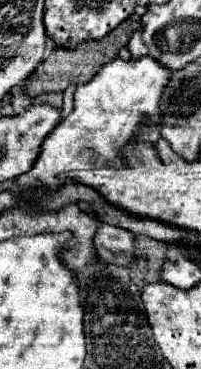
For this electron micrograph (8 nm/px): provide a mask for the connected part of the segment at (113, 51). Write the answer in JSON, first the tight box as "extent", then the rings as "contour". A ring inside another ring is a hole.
{"extent":[25,19,139,95],"contour":[[[129,19],[127,23],[119,25],[115,31],[111,31],[109,35],[105,35],[103,39],[93,39],[93,41],[85,41],[81,45],[77,45],[75,49],[55,49],[51,53],[51,57],[47,61],[43,61],[37,71],[33,73],[33,77],[27,81],[25,85],[25,91],[29,95],[41,95],[41,93],[49,93],[49,91],[65,91],[65,87],[69,83],[85,83],[89,77],[93,77],[93,73],[89,73],[87,69],[93,65],[93,67],[101,67],[103,63],[109,63],[111,59],[117,59],[117,53],[121,47],[127,45],[127,41],[131,39],[131,35],[139,29],[139,19]]]}

